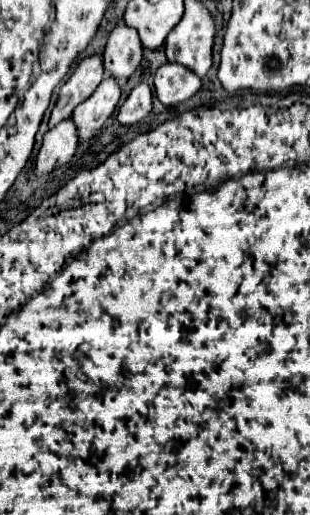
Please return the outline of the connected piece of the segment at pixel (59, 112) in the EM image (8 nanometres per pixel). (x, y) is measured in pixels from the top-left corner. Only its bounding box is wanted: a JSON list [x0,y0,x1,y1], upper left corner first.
[49,55,103,129]

